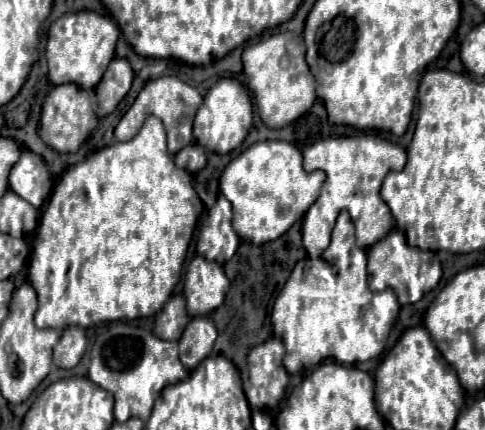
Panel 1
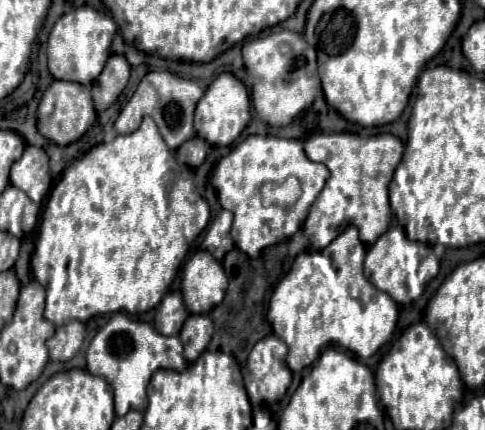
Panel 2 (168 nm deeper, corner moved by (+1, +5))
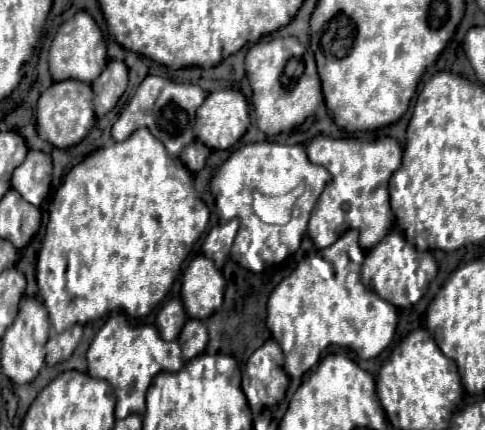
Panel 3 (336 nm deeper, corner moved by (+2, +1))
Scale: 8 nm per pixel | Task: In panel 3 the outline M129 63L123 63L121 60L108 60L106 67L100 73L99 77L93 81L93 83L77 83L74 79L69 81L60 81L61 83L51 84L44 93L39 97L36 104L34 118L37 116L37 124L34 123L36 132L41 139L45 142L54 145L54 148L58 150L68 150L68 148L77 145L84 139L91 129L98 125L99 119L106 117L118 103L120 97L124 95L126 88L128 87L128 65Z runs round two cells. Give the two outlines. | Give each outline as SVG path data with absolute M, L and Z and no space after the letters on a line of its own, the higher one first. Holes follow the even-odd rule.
M108 60L99 77L91 84L93 106L98 119L106 117L128 87L128 65L121 60Z
M62 80L61 83L53 82L41 94L34 110L34 118L37 116L37 124L34 123L36 132L41 139L51 143L58 150L68 150L68 148L77 145L99 122L92 101L92 86L87 83L77 83L73 80Z

